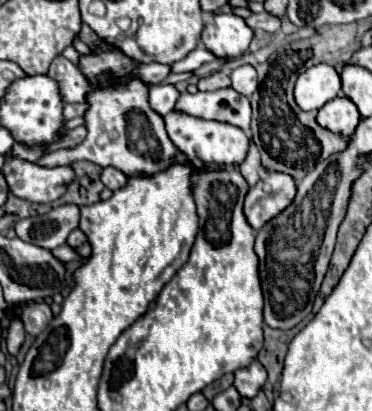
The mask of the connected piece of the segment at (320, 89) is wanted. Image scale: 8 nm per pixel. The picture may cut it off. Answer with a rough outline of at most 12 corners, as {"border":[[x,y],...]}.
{"border":[[329,64],[299,74],[295,102],[319,110],[341,92]]}

